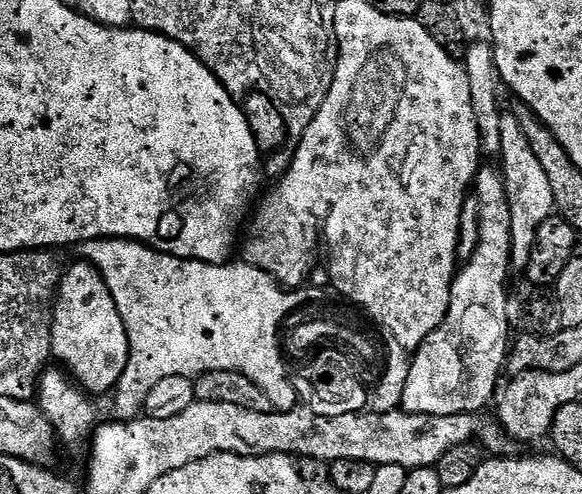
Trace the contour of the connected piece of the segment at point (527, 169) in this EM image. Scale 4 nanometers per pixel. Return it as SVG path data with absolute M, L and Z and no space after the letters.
M511 113L502 114L499 121L499 145L499 166L501 176L505 178L507 201L511 209L511 263L514 268L523 269L531 255L531 245L539 225L554 214L553 194L547 173L543 173L531 144L527 142L527 137L523 137L523 129L519 129L519 121Z

